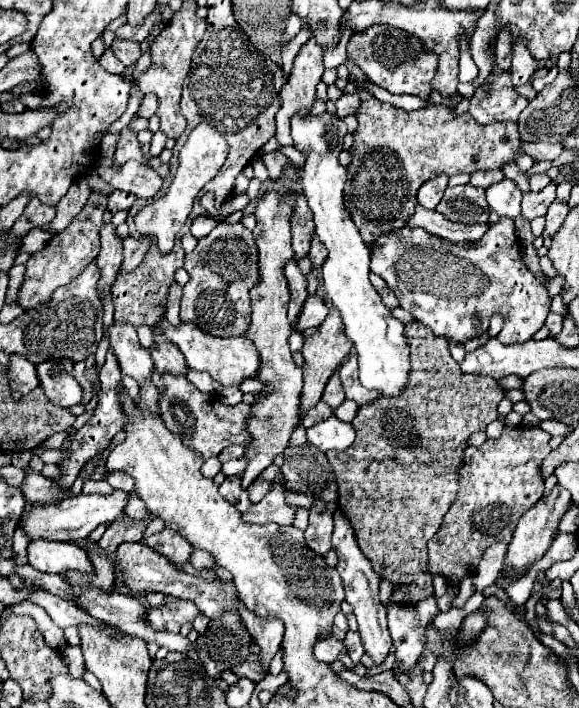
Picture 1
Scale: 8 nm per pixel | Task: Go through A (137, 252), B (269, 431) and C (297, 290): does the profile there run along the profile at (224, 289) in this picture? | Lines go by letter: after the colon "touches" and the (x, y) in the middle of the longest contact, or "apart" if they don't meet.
A: apart
B: touches (254, 283)
C: apart

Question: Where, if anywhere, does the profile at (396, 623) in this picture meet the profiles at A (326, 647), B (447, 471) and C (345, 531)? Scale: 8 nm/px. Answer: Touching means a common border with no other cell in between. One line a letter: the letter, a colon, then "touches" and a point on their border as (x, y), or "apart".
A: apart
B: touches (411, 604)
C: touches (388, 628)

